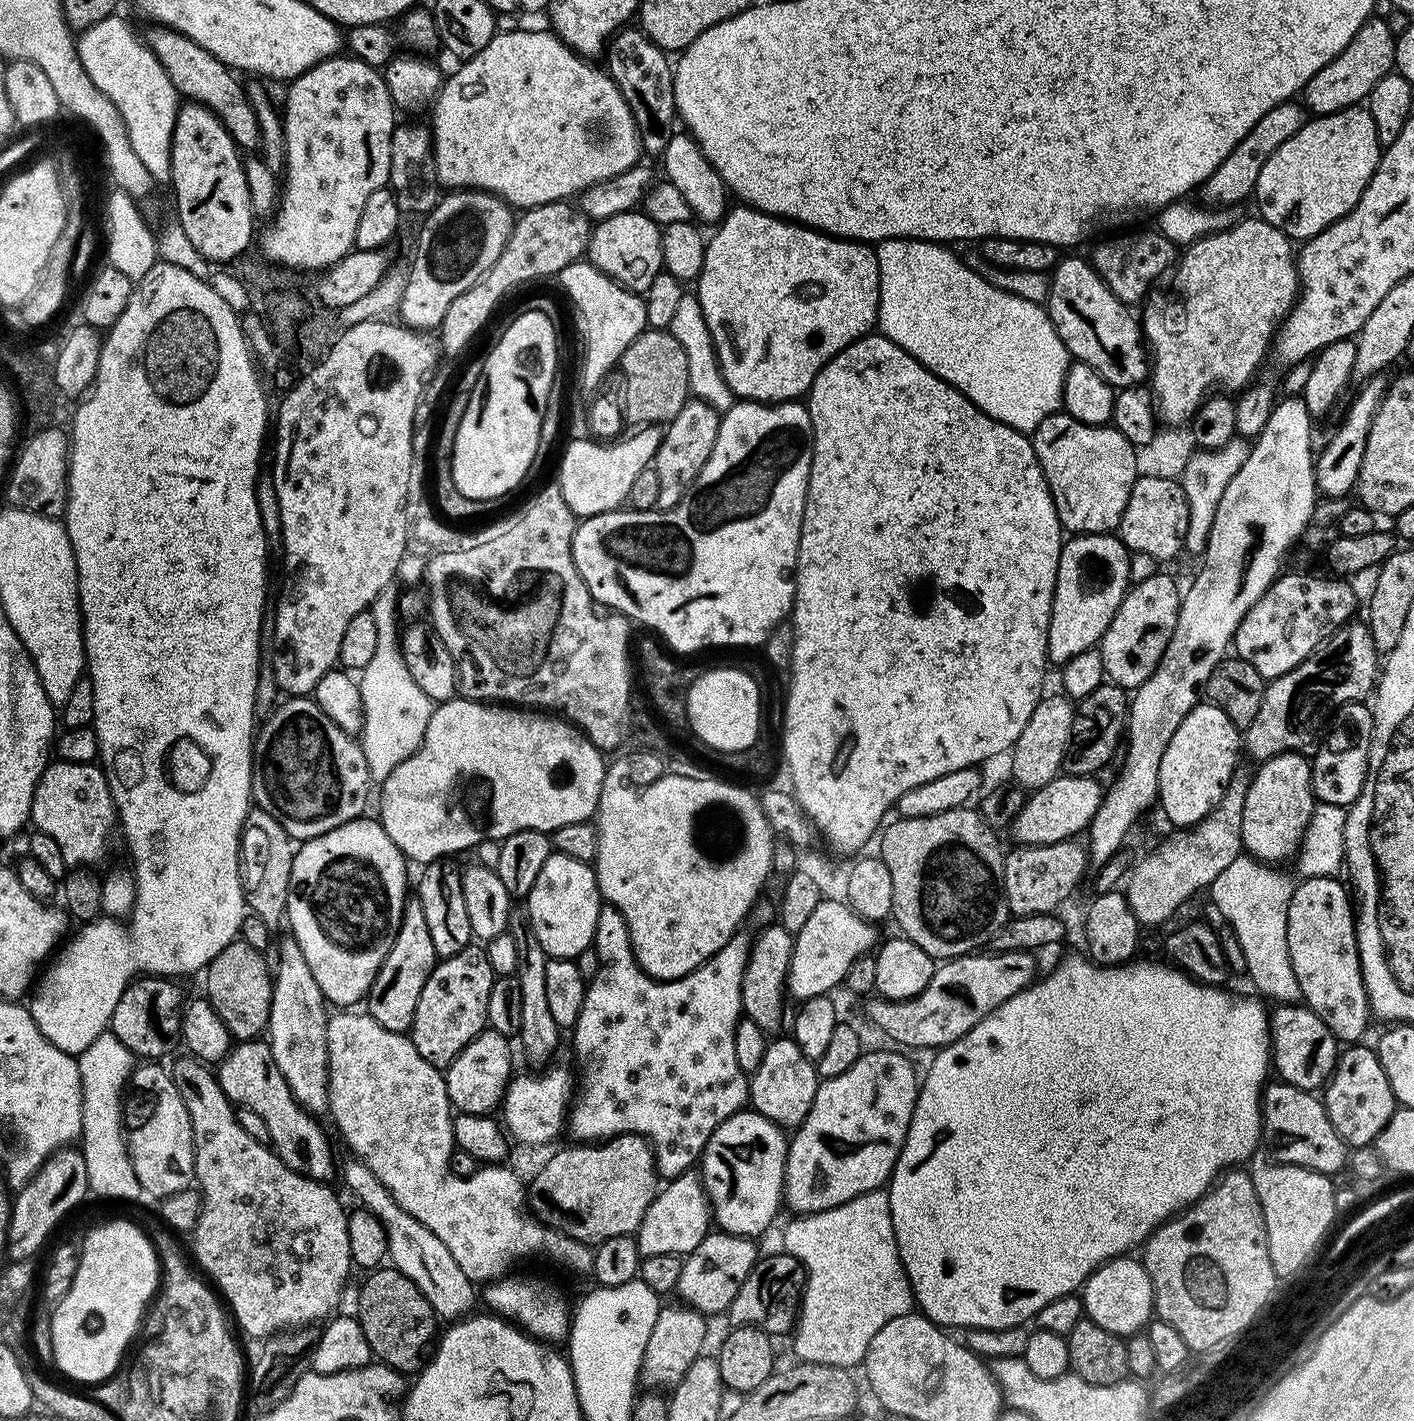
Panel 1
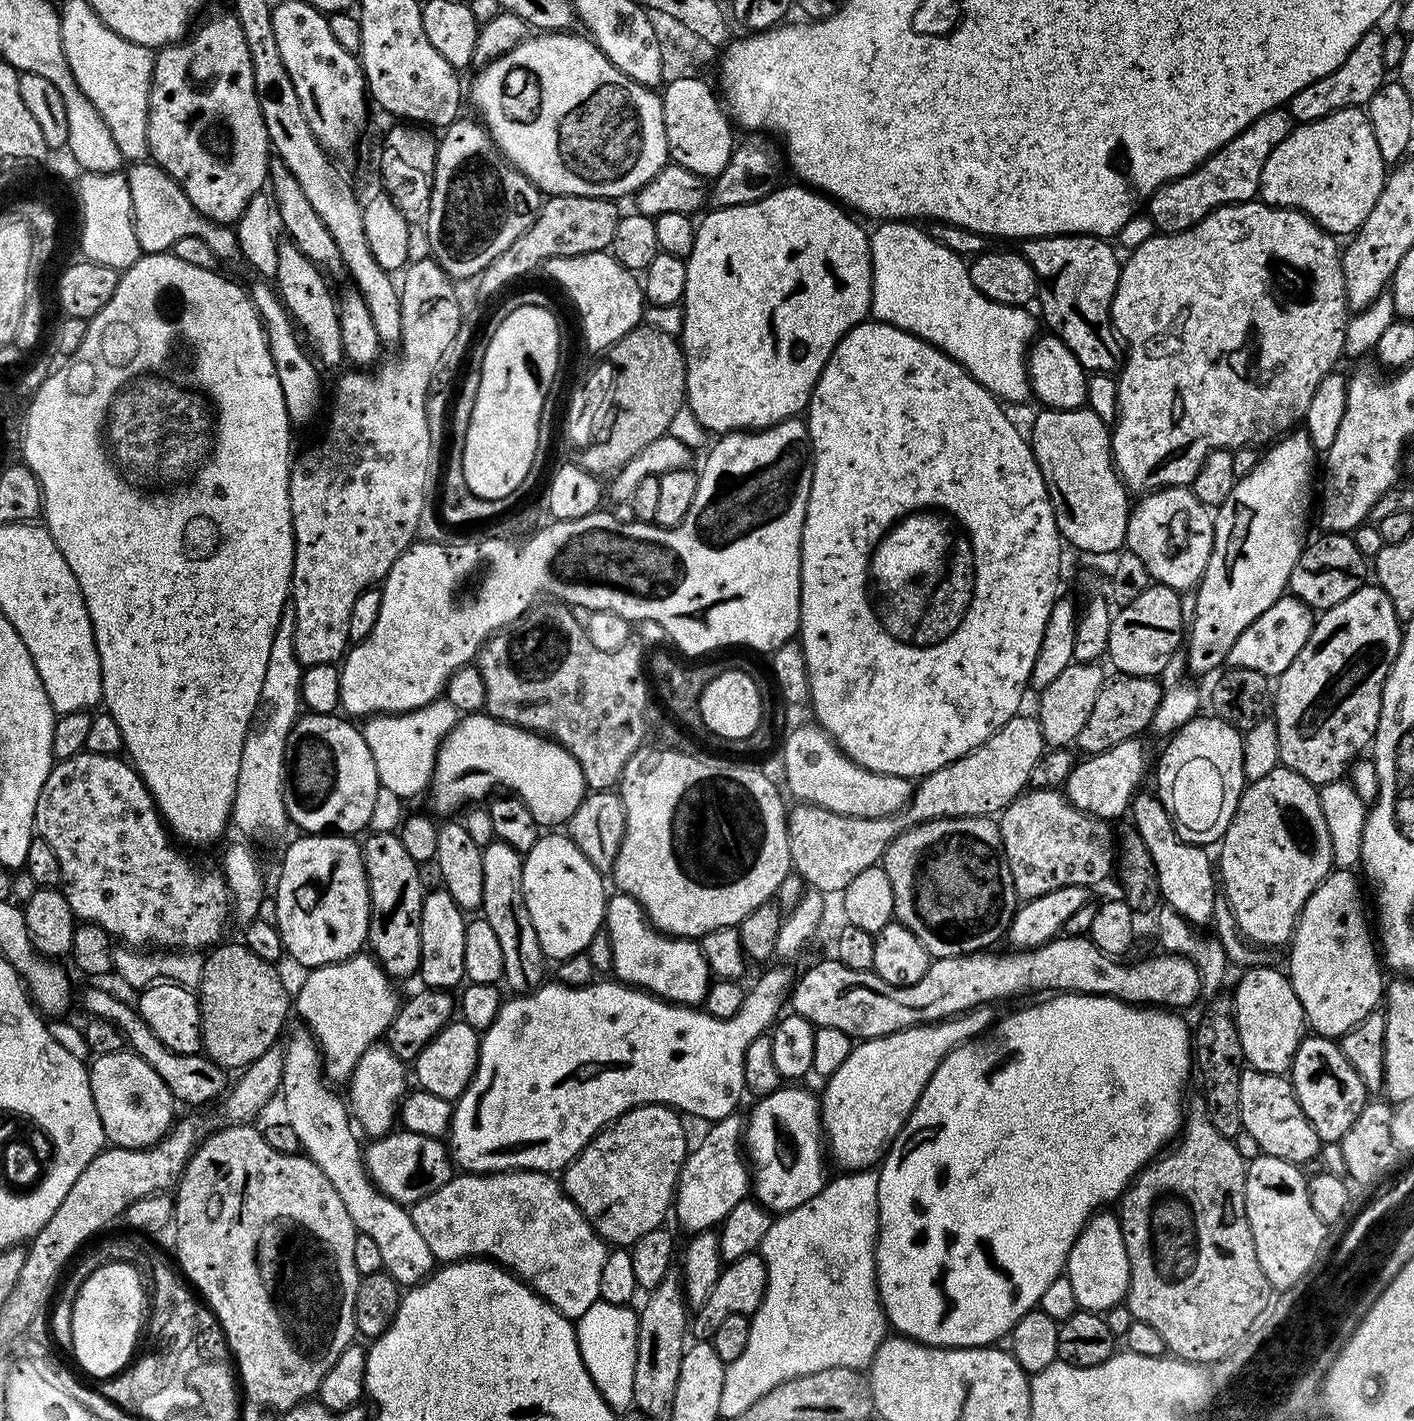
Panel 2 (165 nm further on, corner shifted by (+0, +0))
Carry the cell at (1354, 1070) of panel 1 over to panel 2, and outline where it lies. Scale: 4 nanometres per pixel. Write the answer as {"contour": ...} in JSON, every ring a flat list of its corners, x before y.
{"contour":[[1305,1035,1292,1059,1290,1079,1302,1114,1324,1144,1341,1140,1370,1099,1368,1087,1358,1078,1358,1070,1350,1066,1339,1043,1326,1036]]}

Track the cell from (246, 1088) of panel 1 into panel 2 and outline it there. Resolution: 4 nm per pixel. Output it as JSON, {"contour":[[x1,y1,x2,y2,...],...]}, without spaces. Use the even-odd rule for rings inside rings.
{"contour":[[88,988,84,992,84,1008,89,1013,89,1017,100,1017,106,1022,116,1025,117,1031,126,1037,131,1051,136,1052,143,1062,151,1067,162,1078,166,1086,169,1087,170,1094,176,1102,184,1104,208,1104,212,1099,223,1097,226,1089,229,1087,230,1080,227,1080,225,1069,220,1068,213,1060,208,1059,203,1054,191,1056,190,1054,178,1054,170,1050,146,1026,139,1011,132,1008,124,1000,119,1000,112,992,107,992,104,988],[132,1043,132,1044,130,1044]]}

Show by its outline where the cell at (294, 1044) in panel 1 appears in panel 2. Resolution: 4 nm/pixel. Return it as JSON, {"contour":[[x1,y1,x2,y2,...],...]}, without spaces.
{"contour":[[299,1027,293,1030,288,1044,283,1045,284,1069,280,1086,286,1122,294,1126,294,1131,298,1133,303,1155,315,1162,318,1170,330,1178,330,1186,338,1190,338,1198,345,1203,346,1212,350,1214,357,1233,374,1238,378,1254,382,1254,383,1271,401,1286,415,1286,432,1275,438,1262,434,1254,430,1254,426,1238,418,1234,411,1211,382,1194,376,1183,368,1177,364,1169,362,1143,356,1137,357,1129,350,1119,349,1105,343,1099,340,1101,326,1083,320,1045,315,1036,307,1027]]}

